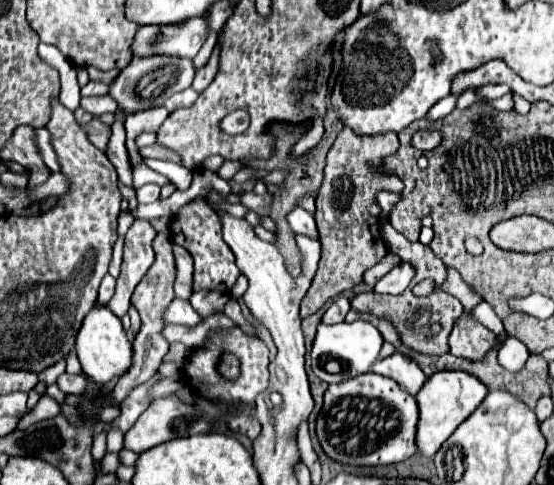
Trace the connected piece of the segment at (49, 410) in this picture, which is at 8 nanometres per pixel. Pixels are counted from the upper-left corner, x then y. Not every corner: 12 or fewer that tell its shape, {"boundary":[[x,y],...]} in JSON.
{"boundary":[[42,395],[36,407],[20,419],[18,429],[60,413],[52,397]]}

